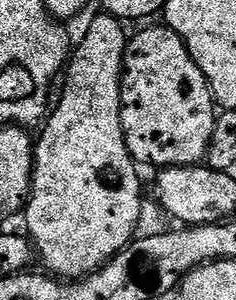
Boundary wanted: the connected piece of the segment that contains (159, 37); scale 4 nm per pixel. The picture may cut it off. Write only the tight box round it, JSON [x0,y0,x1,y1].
[122,26,216,169]

